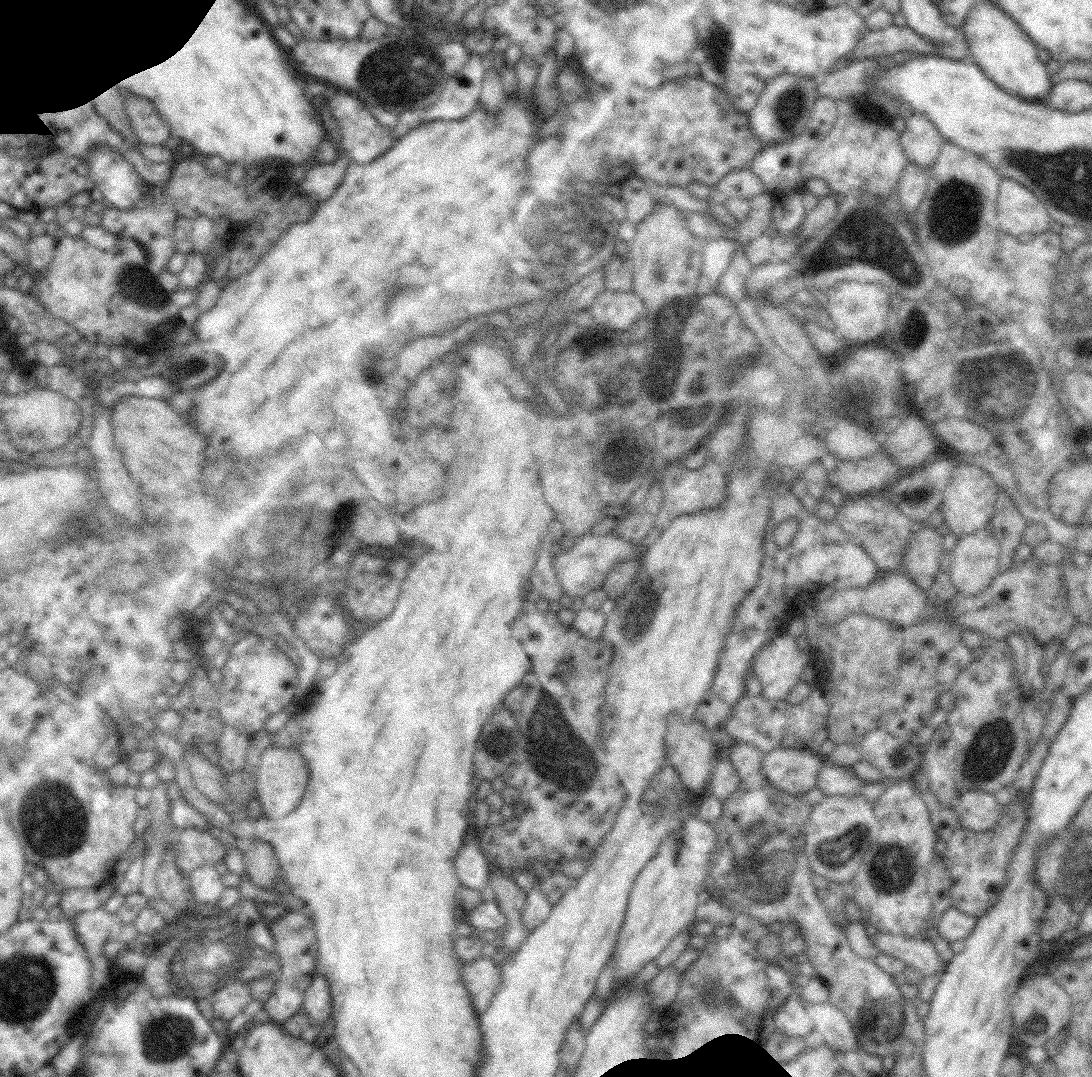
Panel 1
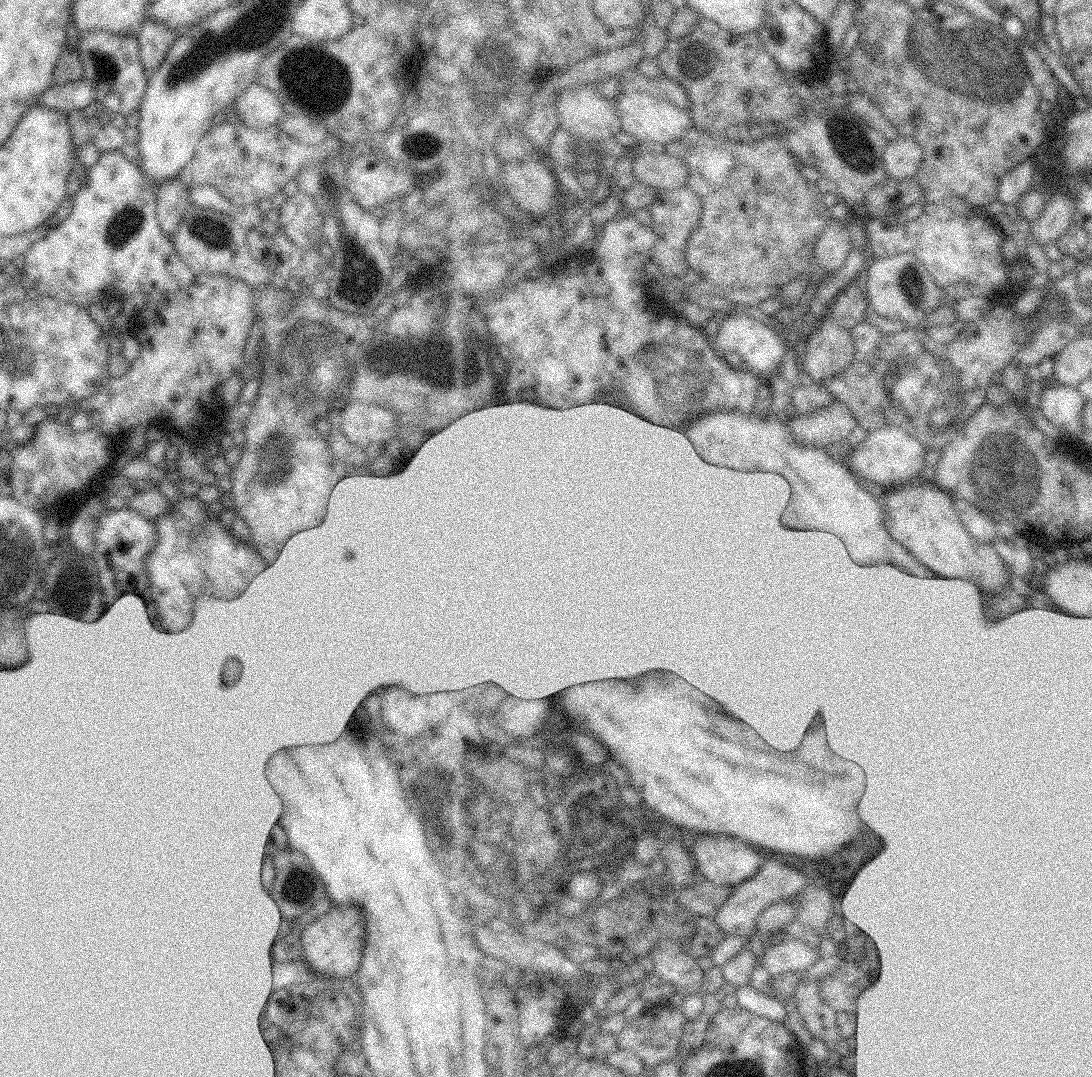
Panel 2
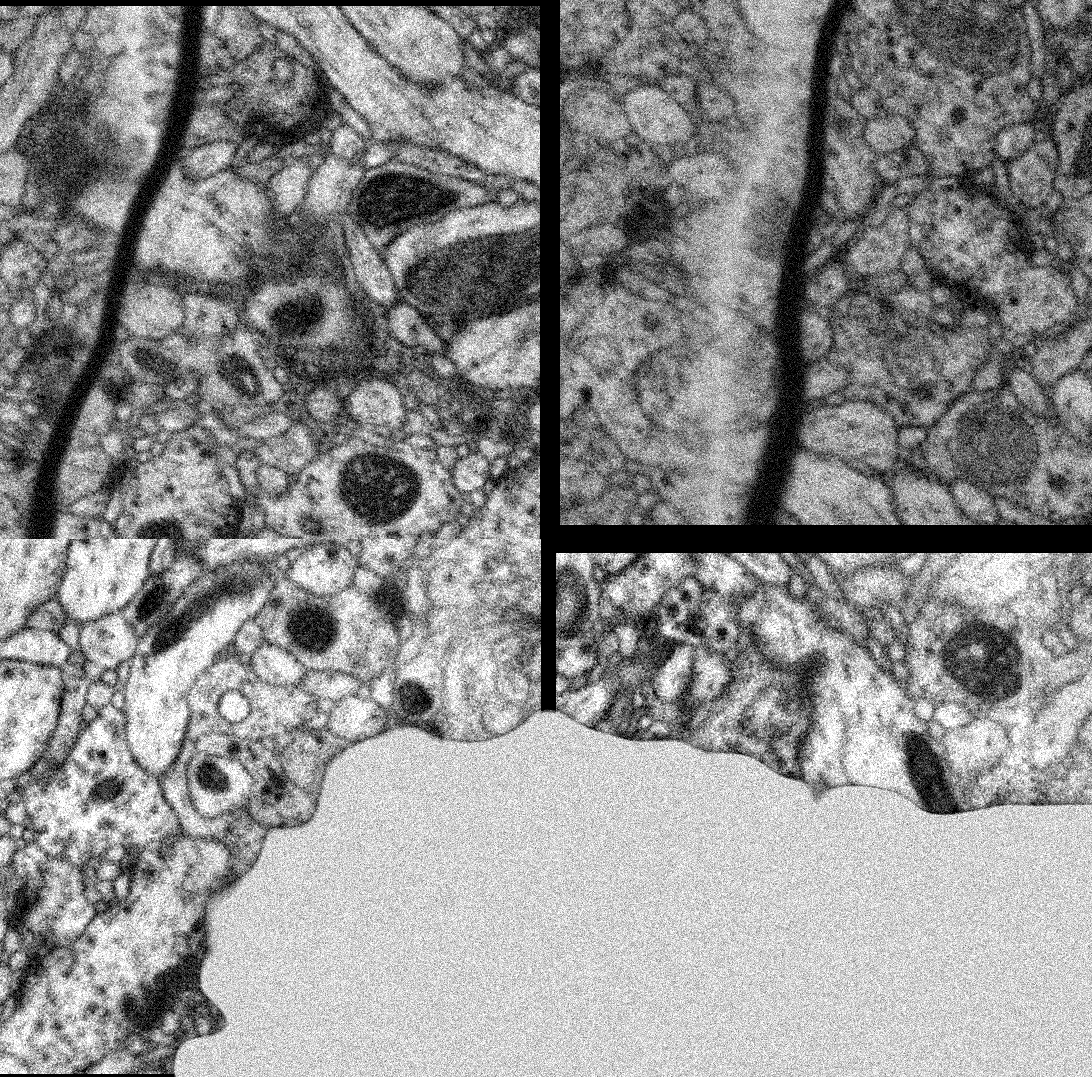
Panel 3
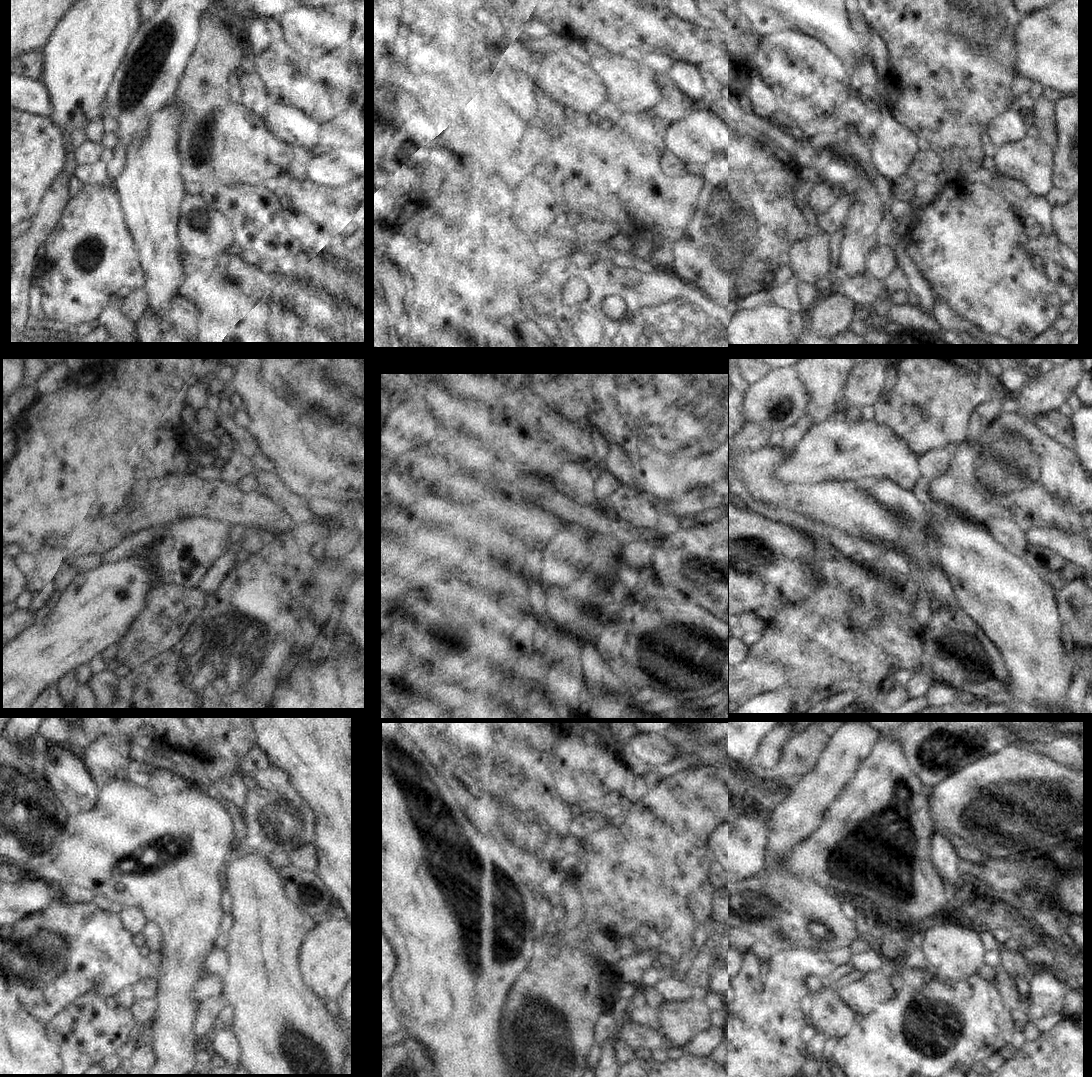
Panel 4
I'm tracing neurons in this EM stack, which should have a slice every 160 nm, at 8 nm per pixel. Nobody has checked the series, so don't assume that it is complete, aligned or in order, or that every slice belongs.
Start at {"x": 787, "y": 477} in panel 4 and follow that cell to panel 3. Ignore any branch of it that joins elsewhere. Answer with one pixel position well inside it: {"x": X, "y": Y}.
{"x": 859, "y": 430}

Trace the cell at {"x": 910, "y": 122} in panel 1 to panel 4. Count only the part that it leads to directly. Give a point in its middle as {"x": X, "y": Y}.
{"x": 290, "y": 126}

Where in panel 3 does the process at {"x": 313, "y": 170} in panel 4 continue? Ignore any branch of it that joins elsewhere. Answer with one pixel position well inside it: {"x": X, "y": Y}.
{"x": 357, "y": 720}

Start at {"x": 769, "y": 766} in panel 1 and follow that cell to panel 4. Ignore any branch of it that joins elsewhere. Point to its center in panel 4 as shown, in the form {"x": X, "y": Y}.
{"x": 826, "y": 374}

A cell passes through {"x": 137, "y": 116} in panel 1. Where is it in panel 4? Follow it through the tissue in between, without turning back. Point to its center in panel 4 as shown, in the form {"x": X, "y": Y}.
{"x": 68, "y": 776}

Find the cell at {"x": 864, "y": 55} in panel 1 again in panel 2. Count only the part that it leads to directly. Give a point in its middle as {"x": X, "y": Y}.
{"x": 155, "y": 41}

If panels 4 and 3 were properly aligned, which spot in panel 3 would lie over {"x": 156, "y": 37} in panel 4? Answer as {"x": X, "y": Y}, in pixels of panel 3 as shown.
{"x": 156, "y": 587}

